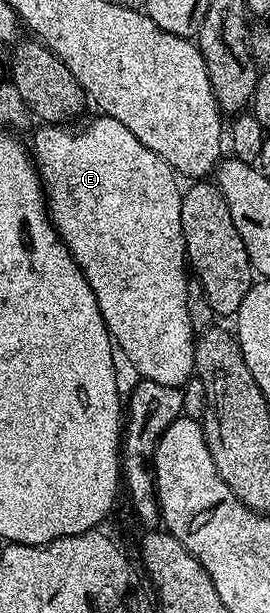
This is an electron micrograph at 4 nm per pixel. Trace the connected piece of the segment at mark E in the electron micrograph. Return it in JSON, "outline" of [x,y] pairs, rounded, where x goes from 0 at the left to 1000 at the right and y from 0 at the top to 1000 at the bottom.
{"outline":[[[393,189],[363,191],[367,192],[344,194],[341,199],[326,202],[326,206],[300,207],[296,212],[263,212],[278,209],[252,209],[233,202],[159,202],[148,204],[148,212],[130,219],[130,245],[122,238],[122,263],[130,268],[130,276],[144,279],[144,289],[159,300],[167,312],[167,328],[174,331],[189,365],[204,370],[204,378],[219,385],[219,393],[248,403],[248,409],[263,413],[270,424],[285,429],[285,432],[300,437],[300,444],[330,457],[330,470],[344,470],[344,483],[359,483],[359,496],[381,511],[381,520],[396,530],[396,538],[411,543],[422,563],[437,566],[437,569],[459,571],[467,574],[478,597],[489,597],[489,600],[500,602],[507,608],[515,608],[511,615],[519,618],[548,617],[581,626],[611,626],[615,630],[656,630],[674,633],[696,622],[704,622],[722,607],[719,571],[726,553],[715,550],[715,537],[707,533],[700,514],[689,509],[689,473],[700,462],[700,429],[693,426],[693,406],[685,405],[685,385],[678,383],[678,374],[670,372],[670,326],[678,325],[678,320],[670,315],[670,302],[663,303],[667,292],[656,289],[648,279],[637,277],[630,268],[619,266],[596,254],[581,254],[581,248],[567,248],[567,241],[537,241],[537,235],[522,235],[522,228],[507,228],[507,222],[493,222],[493,215],[478,215],[478,209],[463,209],[463,202],[448,202],[448,196],[419,196],[415,192]]]}

